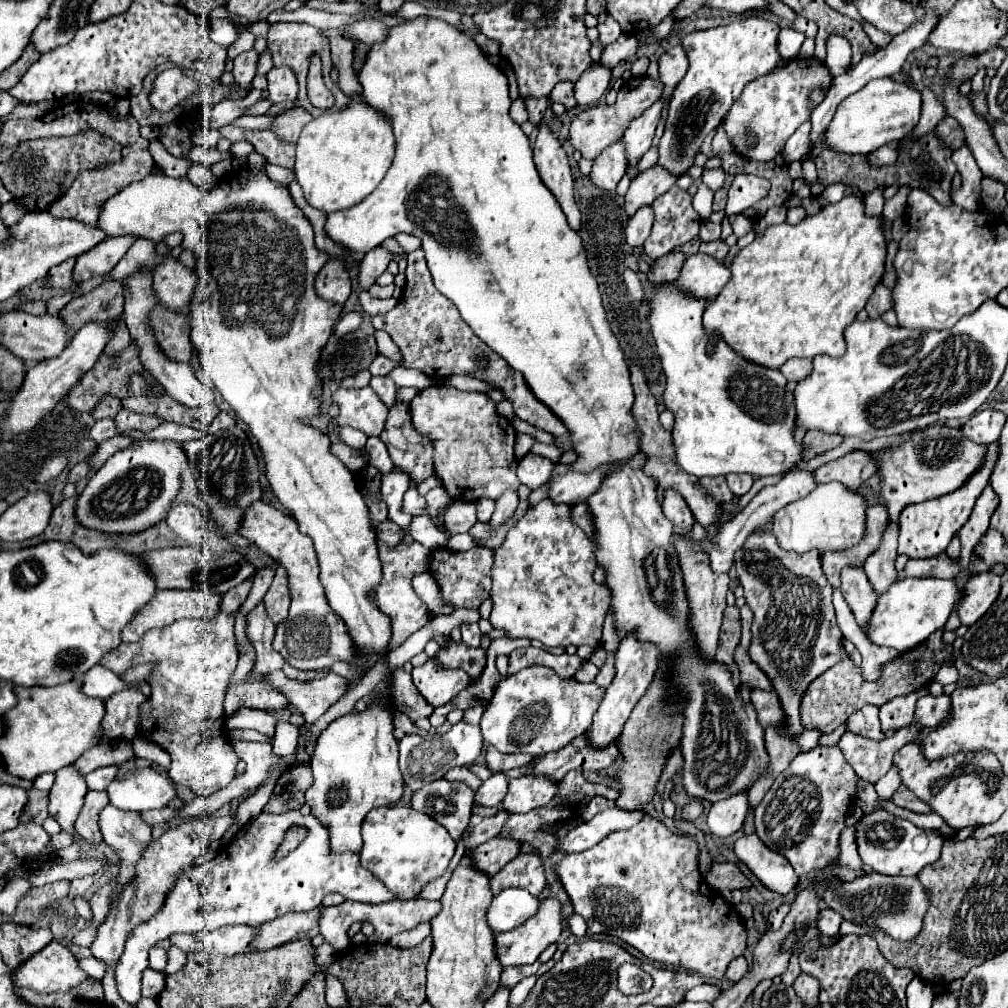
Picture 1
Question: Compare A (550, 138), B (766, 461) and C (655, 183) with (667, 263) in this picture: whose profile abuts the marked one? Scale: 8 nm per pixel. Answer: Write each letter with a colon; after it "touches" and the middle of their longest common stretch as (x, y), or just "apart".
A: apart
B: touches (664, 284)
C: apart

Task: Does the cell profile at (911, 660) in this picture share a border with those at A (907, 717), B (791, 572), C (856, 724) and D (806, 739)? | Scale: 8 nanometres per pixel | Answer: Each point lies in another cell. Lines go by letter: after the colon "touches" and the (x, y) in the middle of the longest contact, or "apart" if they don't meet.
A: touches (901, 695)
B: touches (812, 682)
C: touches (861, 708)
D: touches (816, 729)

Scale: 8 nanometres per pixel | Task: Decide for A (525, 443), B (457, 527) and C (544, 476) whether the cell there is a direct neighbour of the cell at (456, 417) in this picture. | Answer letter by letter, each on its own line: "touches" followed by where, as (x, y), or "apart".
A: touches (514, 446)
B: touches (465, 500)
C: touches (517, 475)

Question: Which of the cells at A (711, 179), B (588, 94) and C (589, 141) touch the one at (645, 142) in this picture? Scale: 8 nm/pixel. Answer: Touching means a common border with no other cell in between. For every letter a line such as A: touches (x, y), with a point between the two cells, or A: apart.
A: apart
B: apart
C: touches (639, 116)

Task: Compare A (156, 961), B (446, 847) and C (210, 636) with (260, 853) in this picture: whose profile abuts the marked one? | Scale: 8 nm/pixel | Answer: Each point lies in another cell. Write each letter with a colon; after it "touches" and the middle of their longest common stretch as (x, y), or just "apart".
A: touches (148, 954)
B: touches (377, 877)
C: apart

